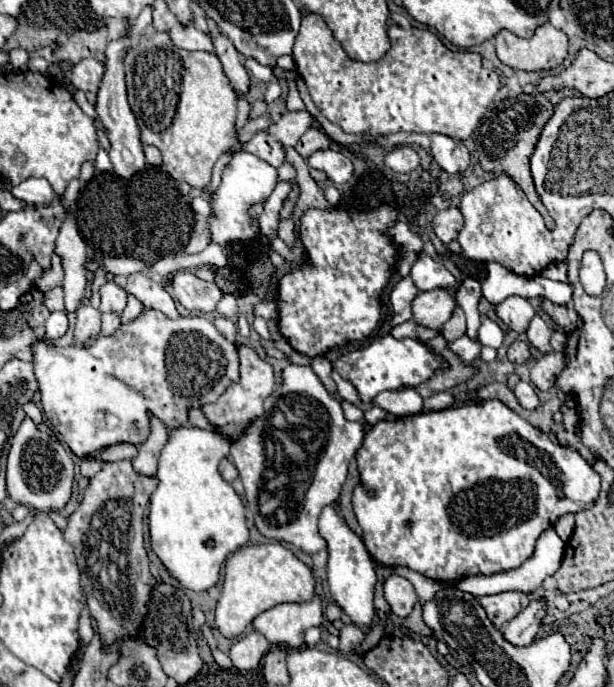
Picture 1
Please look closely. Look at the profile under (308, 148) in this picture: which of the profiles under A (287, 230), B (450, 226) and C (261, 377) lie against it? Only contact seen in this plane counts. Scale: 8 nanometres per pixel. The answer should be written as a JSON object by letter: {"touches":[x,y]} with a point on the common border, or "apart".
{"A":"apart","B":"apart","C":"apart"}

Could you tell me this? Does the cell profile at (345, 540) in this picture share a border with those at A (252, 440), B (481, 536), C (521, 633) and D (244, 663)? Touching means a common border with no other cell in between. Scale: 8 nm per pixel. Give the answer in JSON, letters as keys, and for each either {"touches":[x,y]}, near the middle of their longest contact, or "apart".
{"A":{"touches":[318,527]},"B":{"touches":[367,550]},"C":"apart","D":"apart"}

